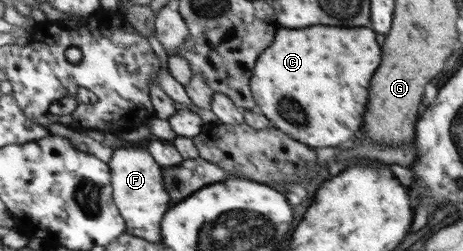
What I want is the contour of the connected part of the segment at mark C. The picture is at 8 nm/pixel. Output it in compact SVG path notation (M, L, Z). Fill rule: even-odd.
M281 28L273 46L267 46L256 58L248 85L259 113L275 124L273 127L313 148L339 146L361 124L367 84L379 62L375 32L369 28Z

